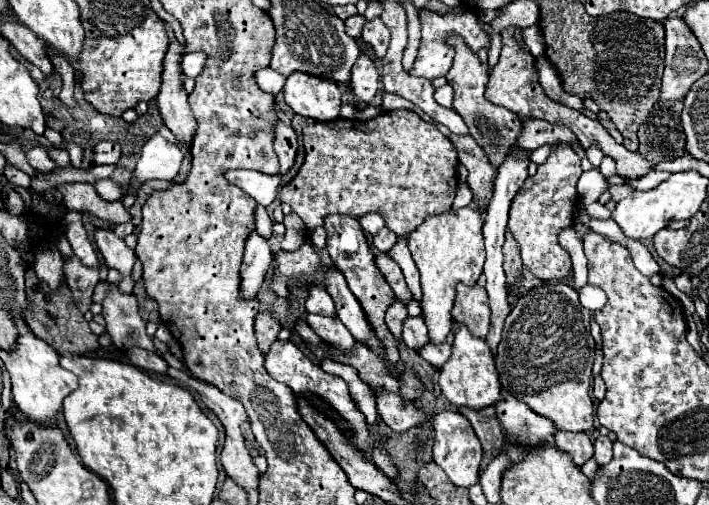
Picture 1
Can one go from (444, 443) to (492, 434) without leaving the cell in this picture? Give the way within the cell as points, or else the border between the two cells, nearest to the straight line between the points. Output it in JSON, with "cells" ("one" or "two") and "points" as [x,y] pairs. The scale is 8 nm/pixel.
{"cells":"two","points":[[455,408],[457,412],[460,412],[469,420],[470,427],[473,427],[477,438],[481,441],[484,453]]}

